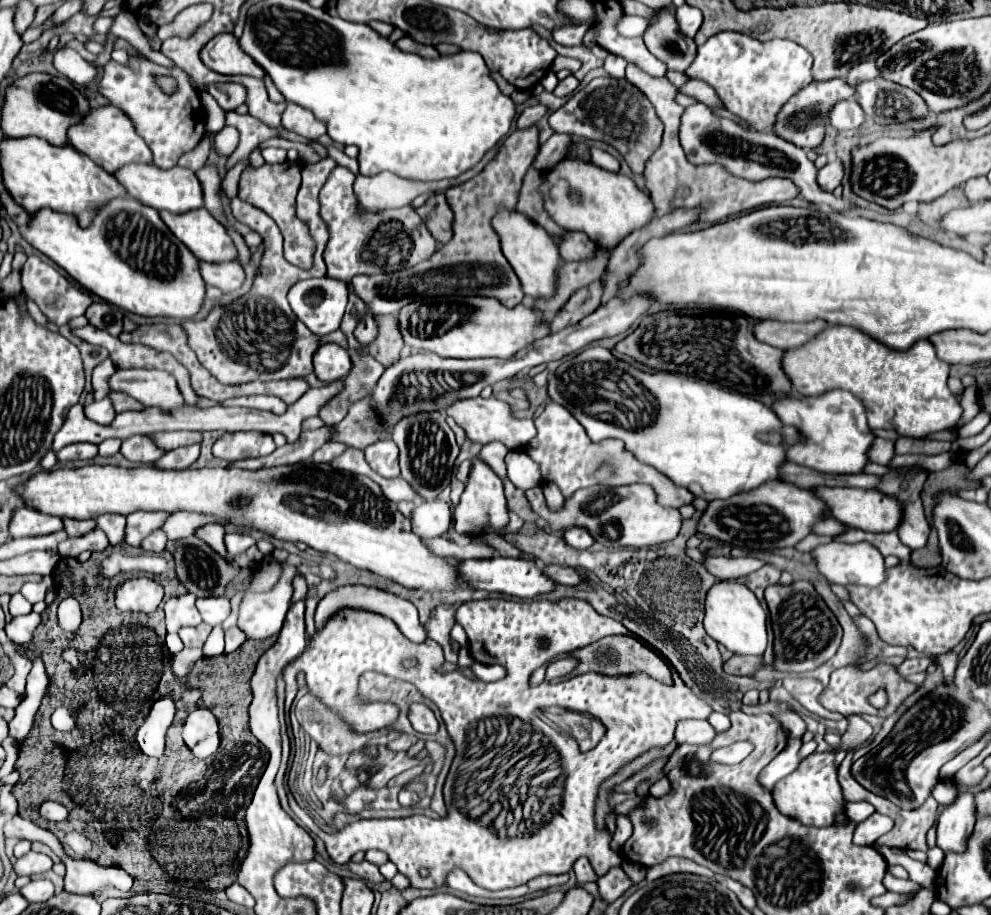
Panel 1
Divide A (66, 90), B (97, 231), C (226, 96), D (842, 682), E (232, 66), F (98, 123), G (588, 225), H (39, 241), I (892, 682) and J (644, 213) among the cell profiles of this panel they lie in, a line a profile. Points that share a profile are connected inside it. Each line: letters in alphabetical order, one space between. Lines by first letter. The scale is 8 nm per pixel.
A
B H
C
D I
E
F
G J

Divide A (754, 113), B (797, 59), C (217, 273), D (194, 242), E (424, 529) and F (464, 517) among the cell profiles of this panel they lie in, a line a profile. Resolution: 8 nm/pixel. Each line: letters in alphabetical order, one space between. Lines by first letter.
A B
C
D
E
F

